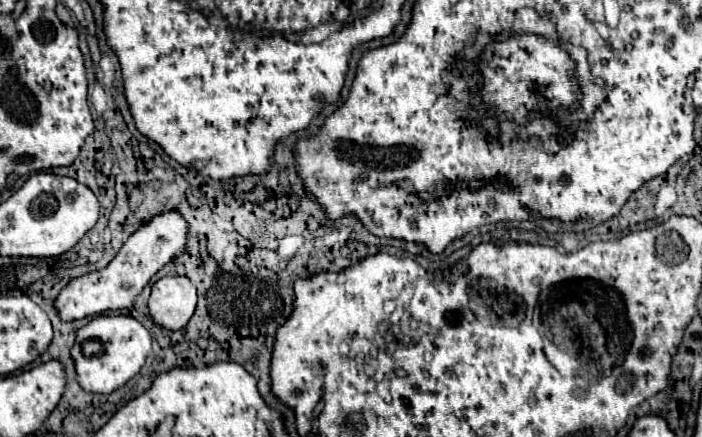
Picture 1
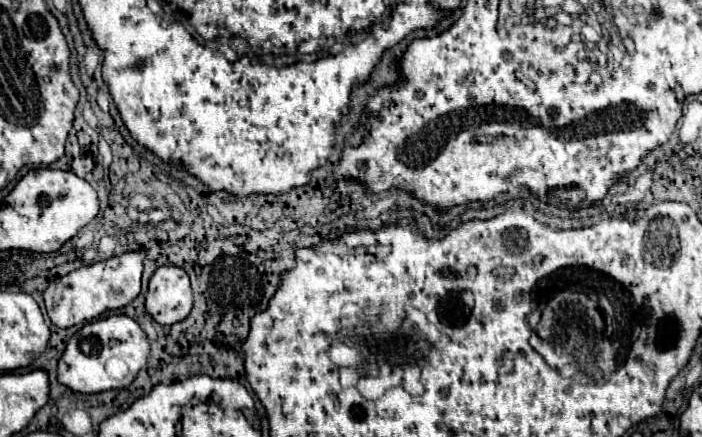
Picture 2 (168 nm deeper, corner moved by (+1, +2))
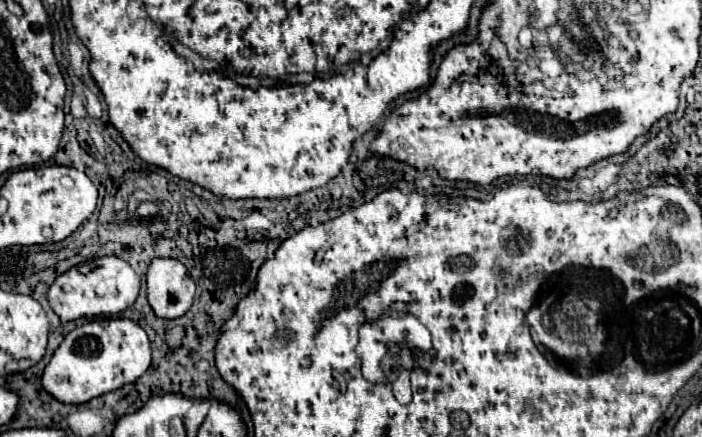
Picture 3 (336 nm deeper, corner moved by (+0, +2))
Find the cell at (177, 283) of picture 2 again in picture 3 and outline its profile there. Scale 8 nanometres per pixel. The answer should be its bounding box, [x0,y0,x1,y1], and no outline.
[147,259,195,319]

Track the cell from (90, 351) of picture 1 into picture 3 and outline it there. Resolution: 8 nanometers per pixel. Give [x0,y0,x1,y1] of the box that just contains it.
[41,317,151,405]

